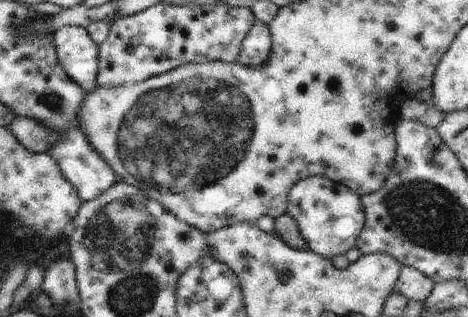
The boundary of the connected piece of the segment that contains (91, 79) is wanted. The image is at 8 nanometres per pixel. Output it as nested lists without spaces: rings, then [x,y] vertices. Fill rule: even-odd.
[[[62,25],[54,32],[53,41],[64,72],[86,93],[98,87],[99,46],[89,37],[87,28]]]

